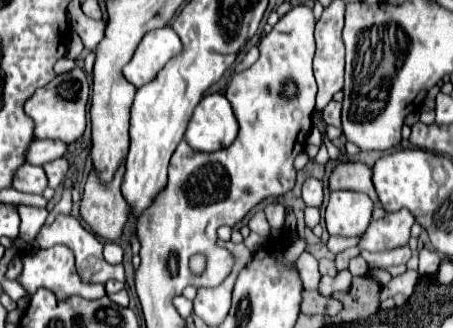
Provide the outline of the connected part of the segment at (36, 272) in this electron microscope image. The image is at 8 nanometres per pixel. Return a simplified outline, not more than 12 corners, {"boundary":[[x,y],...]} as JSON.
{"boundary":[[65,245],[23,257],[17,281],[29,295],[99,299],[105,285],[81,283]]}

